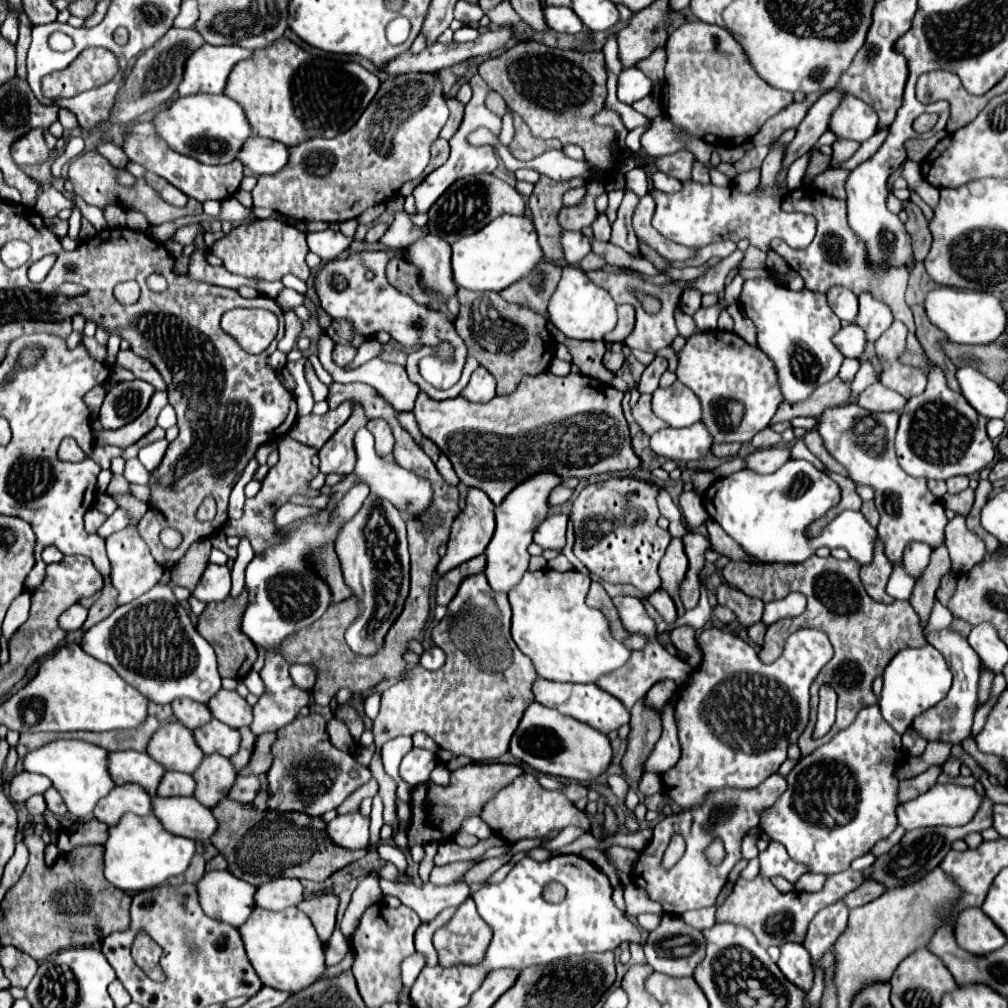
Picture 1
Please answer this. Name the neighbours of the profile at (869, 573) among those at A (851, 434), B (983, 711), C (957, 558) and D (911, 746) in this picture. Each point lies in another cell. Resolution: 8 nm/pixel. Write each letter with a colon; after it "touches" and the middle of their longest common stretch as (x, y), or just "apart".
A: touches (884, 552)
B: apart
C: apart
D: apart

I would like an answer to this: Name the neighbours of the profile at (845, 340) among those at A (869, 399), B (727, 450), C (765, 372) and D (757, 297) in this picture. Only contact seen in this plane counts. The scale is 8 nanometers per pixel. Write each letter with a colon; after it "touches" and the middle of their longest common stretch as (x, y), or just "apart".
A: apart
B: apart
C: apart
D: touches (836, 345)

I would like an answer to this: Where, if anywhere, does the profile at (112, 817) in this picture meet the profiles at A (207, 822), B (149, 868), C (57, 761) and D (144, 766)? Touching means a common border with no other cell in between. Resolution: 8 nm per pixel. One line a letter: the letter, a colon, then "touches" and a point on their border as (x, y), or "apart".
A: touches (152, 806)
B: touches (132, 813)
C: touches (101, 799)
D: touches (138, 785)

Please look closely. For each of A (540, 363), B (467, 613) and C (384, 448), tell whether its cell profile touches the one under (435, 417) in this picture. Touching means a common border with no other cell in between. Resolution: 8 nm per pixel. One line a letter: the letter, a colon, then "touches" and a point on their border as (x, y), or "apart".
A: touches (520, 381)
B: apart
C: apart

